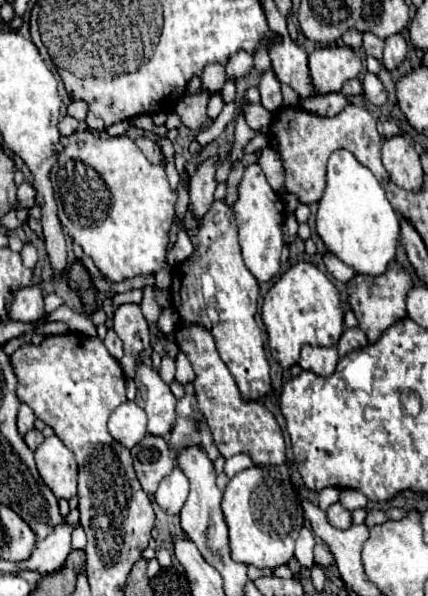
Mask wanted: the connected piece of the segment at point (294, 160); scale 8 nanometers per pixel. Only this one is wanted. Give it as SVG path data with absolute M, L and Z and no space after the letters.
M349 104L343 112L331 118L323 118L311 112L305 112L301 108L279 108L273 112L273 124L271 124L271 136L269 142L279 150L287 182L287 192L293 192L299 196L303 204L317 202L323 196L325 190L325 168L327 158L331 152L345 148L357 156L361 164L365 164L379 180L387 180L389 174L381 164L381 136L375 128L375 118L359 106Z

